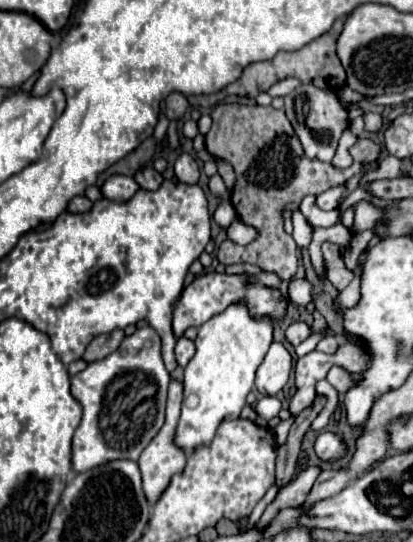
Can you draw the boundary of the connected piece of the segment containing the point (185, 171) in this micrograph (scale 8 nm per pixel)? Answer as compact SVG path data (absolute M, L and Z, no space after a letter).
M181 154L177 158L177 162L175 162L175 176L183 184L197 184L197 180L199 180L199 166L197 166L197 162L191 156Z

